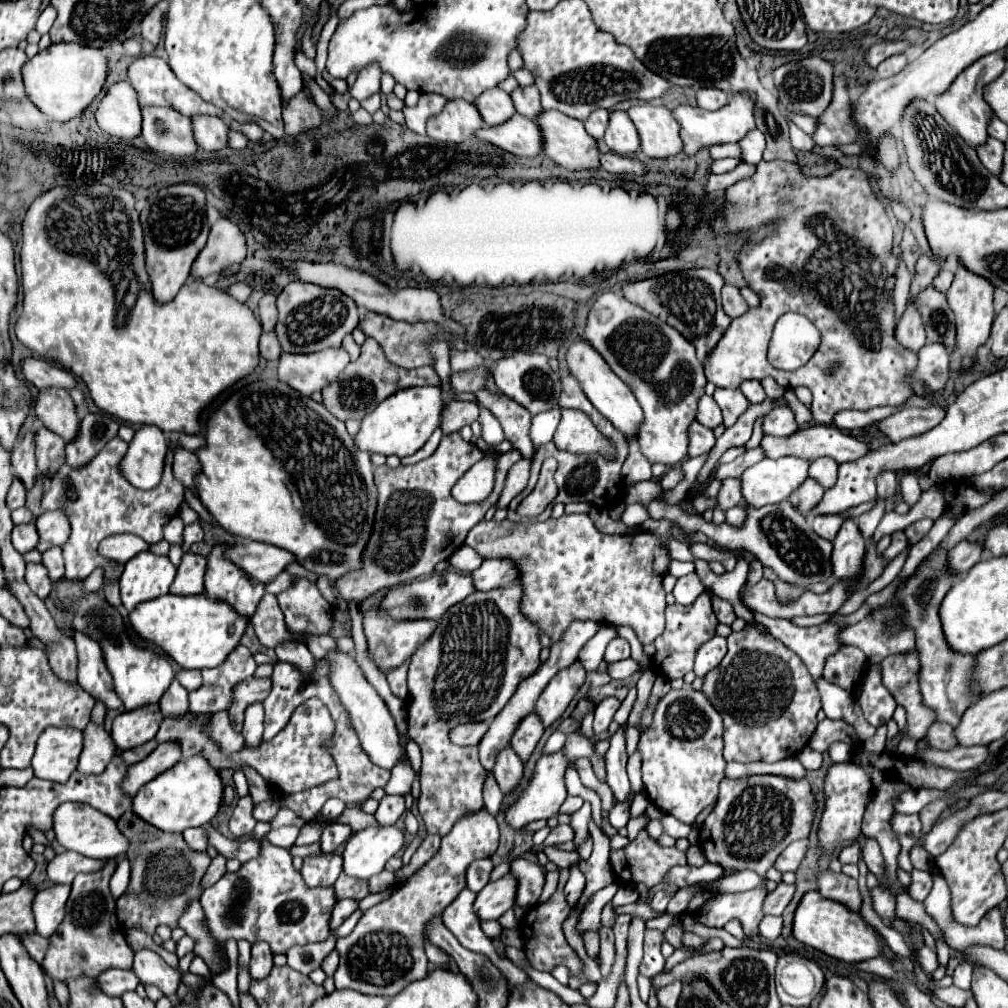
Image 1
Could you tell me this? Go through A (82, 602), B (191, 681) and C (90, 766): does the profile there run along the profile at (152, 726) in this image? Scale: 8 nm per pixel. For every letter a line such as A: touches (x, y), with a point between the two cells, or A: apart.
A: touches (141, 707)
B: apart
C: touches (113, 742)

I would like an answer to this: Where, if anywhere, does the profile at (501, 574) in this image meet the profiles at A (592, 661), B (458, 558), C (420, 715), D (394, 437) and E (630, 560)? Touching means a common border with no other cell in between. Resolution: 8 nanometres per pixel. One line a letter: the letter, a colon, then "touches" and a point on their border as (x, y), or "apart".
A: apart
B: touches (478, 567)
C: touches (496, 587)
D: apart
E: touches (506, 559)

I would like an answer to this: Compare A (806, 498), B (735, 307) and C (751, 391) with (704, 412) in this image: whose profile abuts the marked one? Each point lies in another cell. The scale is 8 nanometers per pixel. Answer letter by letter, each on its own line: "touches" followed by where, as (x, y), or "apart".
A: apart
B: apart
C: apart

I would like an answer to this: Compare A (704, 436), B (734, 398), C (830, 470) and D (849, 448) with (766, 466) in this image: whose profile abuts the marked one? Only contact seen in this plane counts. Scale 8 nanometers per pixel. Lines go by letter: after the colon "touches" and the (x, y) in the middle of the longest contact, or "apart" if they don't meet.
A: apart
B: apart
C: touches (808, 469)
D: touches (789, 455)

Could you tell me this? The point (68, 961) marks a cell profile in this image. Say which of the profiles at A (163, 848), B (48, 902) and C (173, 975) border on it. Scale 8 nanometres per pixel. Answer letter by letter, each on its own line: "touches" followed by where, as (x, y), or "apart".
A: touches (117, 916)
B: touches (65, 912)
C: touches (132, 961)

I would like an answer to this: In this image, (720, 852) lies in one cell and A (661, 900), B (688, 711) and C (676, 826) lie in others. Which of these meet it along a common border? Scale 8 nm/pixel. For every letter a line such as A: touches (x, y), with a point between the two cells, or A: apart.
A: apart
B: touches (719, 789)
C: touches (698, 837)

